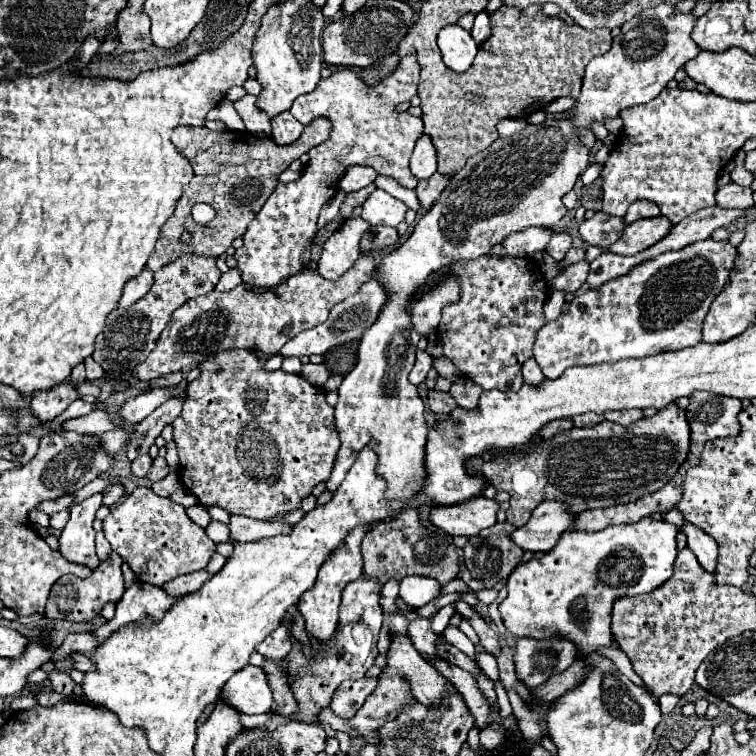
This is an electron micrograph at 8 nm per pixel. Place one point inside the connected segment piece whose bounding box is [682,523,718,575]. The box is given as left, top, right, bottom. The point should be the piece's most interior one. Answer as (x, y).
(704, 547)

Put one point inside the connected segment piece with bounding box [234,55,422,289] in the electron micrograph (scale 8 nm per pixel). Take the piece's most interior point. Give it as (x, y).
(367, 130)

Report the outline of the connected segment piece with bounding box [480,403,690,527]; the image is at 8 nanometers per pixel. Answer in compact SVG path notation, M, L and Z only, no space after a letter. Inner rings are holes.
M676 403L670 407L660 409L650 419L640 419L632 425L618 425L612 421L602 421L596 427L588 429L576 429L564 431L548 441L538 441L536 447L528 447L526 451L512 451L512 453L500 453L494 455L488 461L480 461L482 475L498 489L510 493L510 507L508 507L508 523L514 527L522 527L528 523L530 513L544 501L558 501L568 507L568 513L580 513L586 509L596 507L614 507L614 505L626 505L636 499L642 499L644 495L650 495L652 491L660 491L680 469L680 465L686 461L690 451L690 427L686 411L680 409Z

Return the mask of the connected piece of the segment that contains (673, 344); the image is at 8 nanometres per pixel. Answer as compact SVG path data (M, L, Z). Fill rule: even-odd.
M706 239L680 251L658 255L596 291L590 289L576 295L568 311L546 323L536 335L534 359L544 377L556 379L574 365L614 363L700 343L704 317L714 297L728 283L734 257L736 247L728 241ZM726 261L730 261L730 269Z

